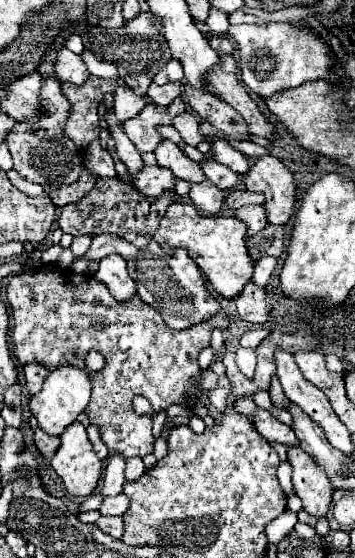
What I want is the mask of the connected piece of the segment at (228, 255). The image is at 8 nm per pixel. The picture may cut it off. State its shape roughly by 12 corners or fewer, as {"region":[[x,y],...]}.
{"region":[[173,202],[153,234],[185,248],[223,298],[241,294],[255,262],[239,218]]}

